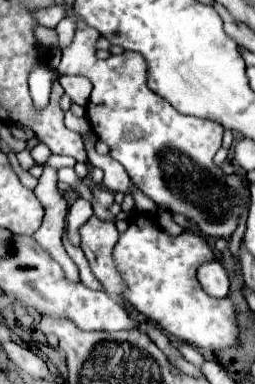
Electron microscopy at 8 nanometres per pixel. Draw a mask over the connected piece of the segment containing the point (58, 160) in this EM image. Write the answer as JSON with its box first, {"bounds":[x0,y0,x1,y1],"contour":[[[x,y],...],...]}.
{"bounds":[42,155,76,169],"contour":[[[52,155],[50,159],[46,159],[44,163],[42,163],[42,167],[46,167],[46,165],[50,165],[52,169],[62,169],[62,167],[74,167],[74,163],[76,163],[76,159],[72,159],[72,157],[64,157],[64,155]]]}

